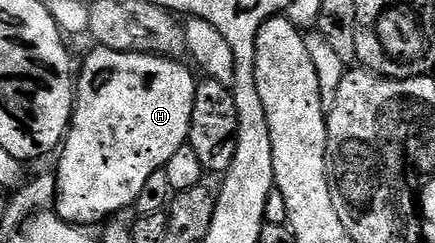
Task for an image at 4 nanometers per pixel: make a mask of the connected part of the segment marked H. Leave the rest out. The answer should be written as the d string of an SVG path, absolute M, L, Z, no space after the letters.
M93 47L93 50L85 57L85 62L80 62L79 72L75 77L75 96L73 98L73 117L69 120L69 131L65 135L63 144L60 146L59 154L61 158L57 161L55 176L57 178L57 200L55 202L55 212L58 217L62 217L67 224L74 227L100 226L110 219L121 215L125 208L136 206L139 199L139 191L147 183L155 171L164 169L166 163L175 155L175 151L186 148L189 140L189 128L191 127L191 111L193 110L193 100L197 90L198 78L193 77L194 70L188 64L171 57L156 57L153 53L135 53L132 51L111 51L100 47Z

